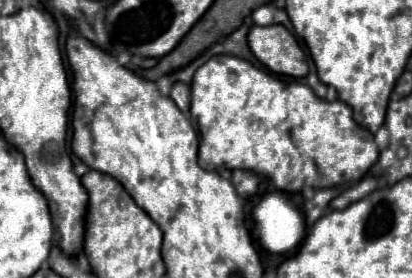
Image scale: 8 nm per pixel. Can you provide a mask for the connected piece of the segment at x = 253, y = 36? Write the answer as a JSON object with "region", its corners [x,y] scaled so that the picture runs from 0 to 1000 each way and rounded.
{"region":[[[614,90],[604,112],[604,169],[614,198],[663,263],[706,270],[721,284],[750,263],[735,176],[687,90]]]}

